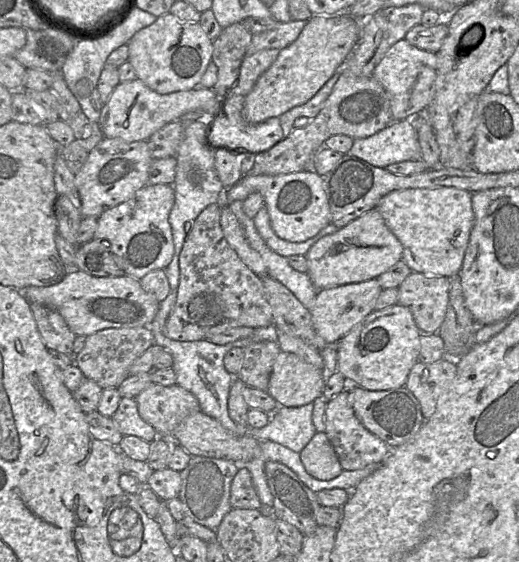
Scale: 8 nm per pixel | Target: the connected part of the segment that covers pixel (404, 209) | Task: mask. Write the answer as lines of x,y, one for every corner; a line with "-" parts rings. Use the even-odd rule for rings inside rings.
454,187
396,190
385,195
375,209
401,242
402,261
412,272
443,277
459,275
475,222
471,193

